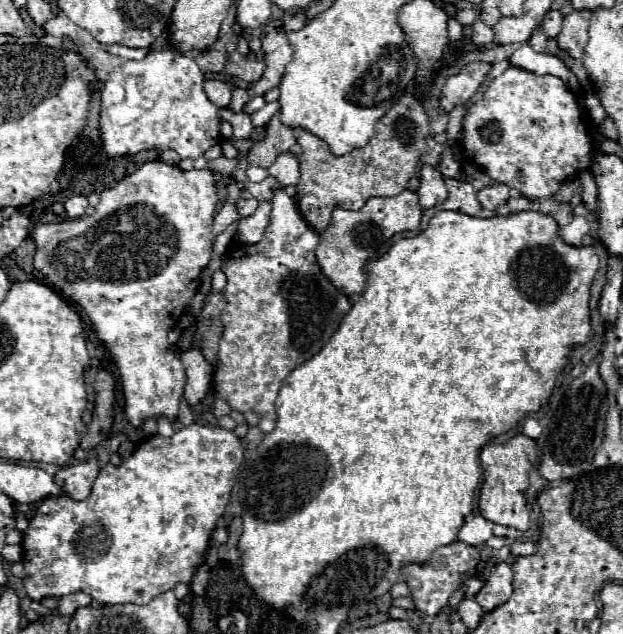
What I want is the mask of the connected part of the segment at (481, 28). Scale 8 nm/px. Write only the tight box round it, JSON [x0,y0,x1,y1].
[472,17,494,45]

